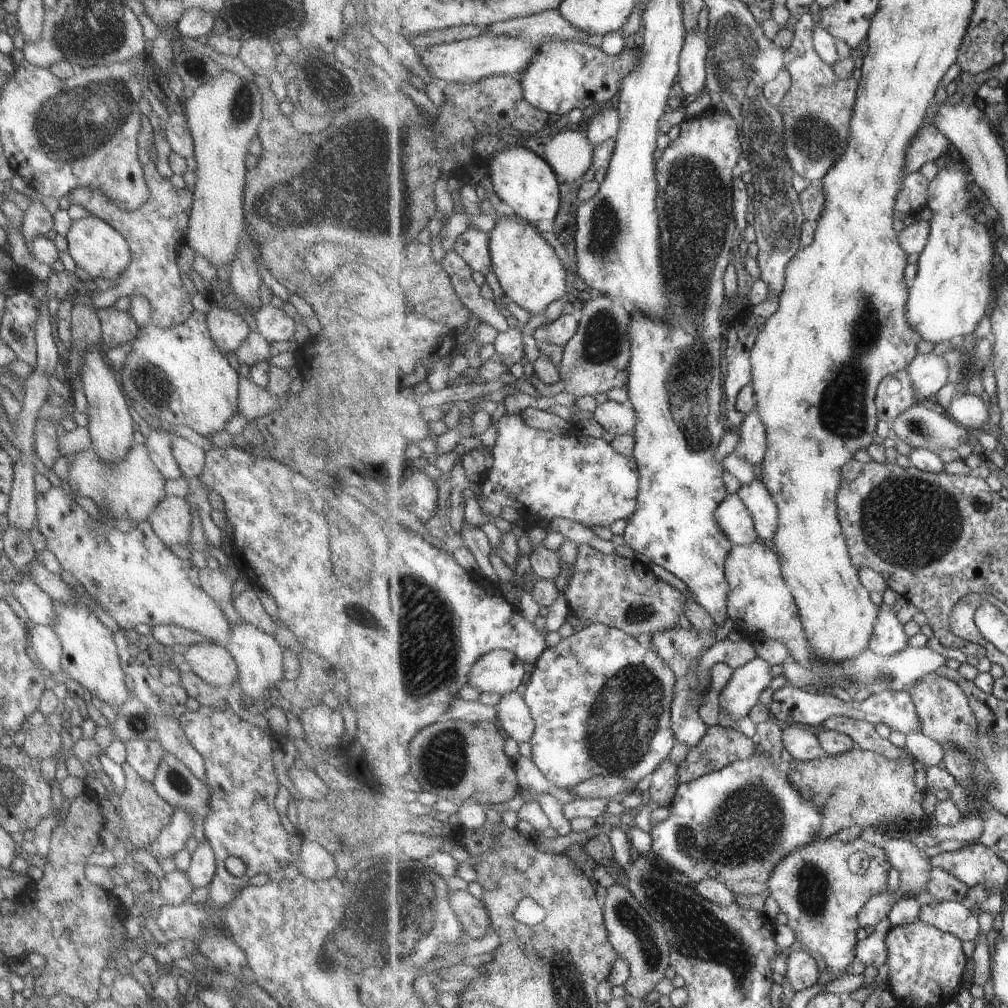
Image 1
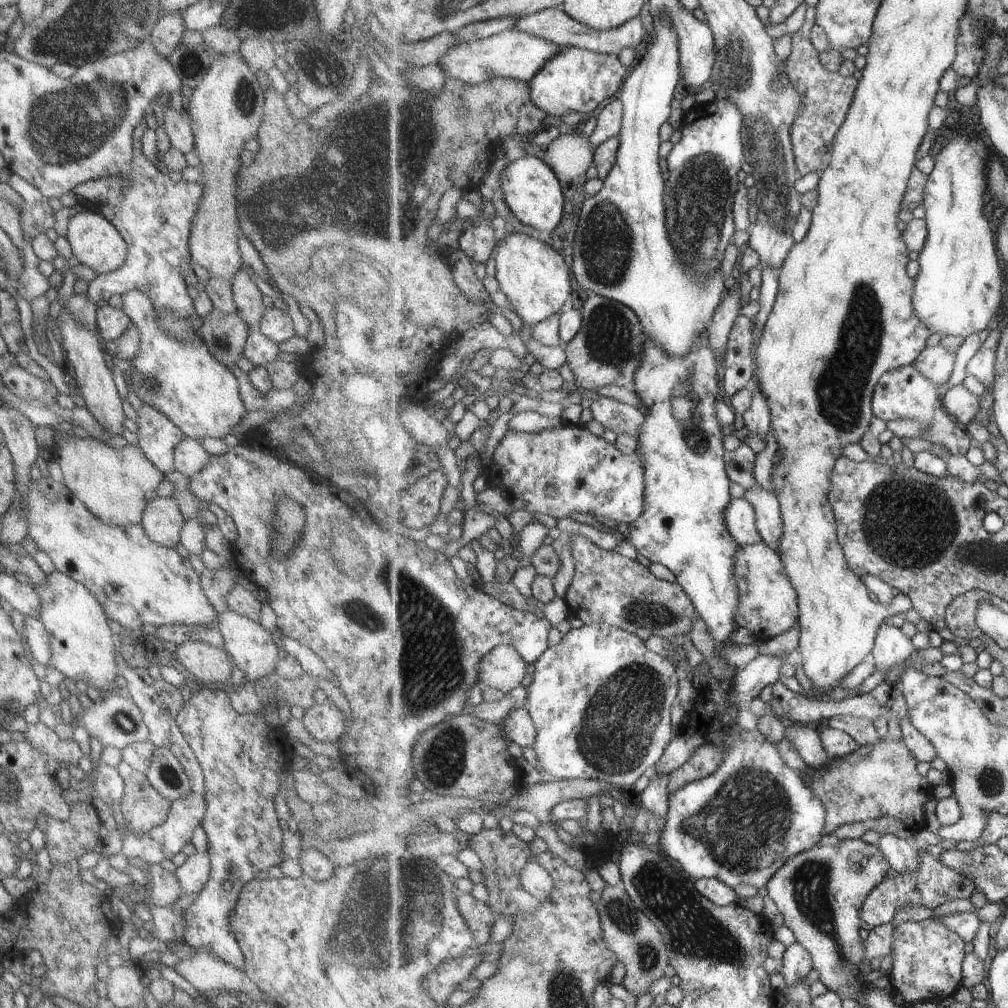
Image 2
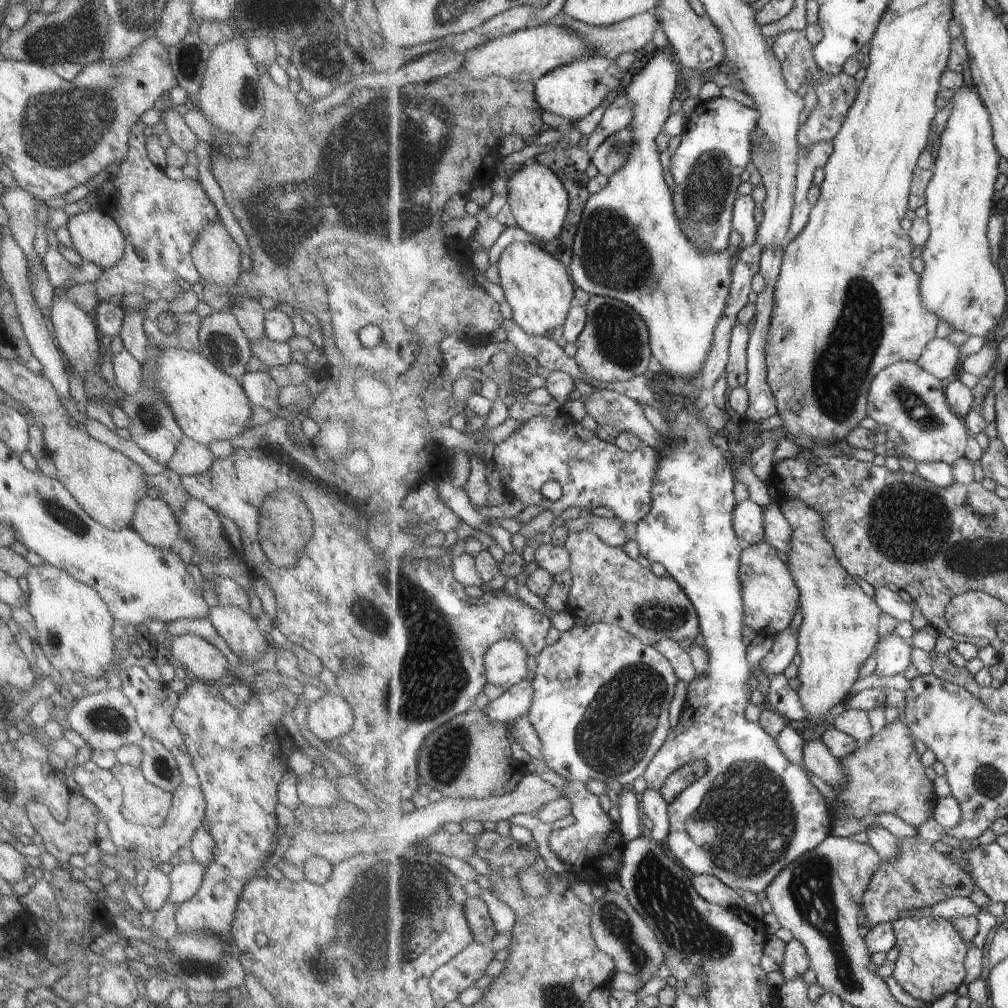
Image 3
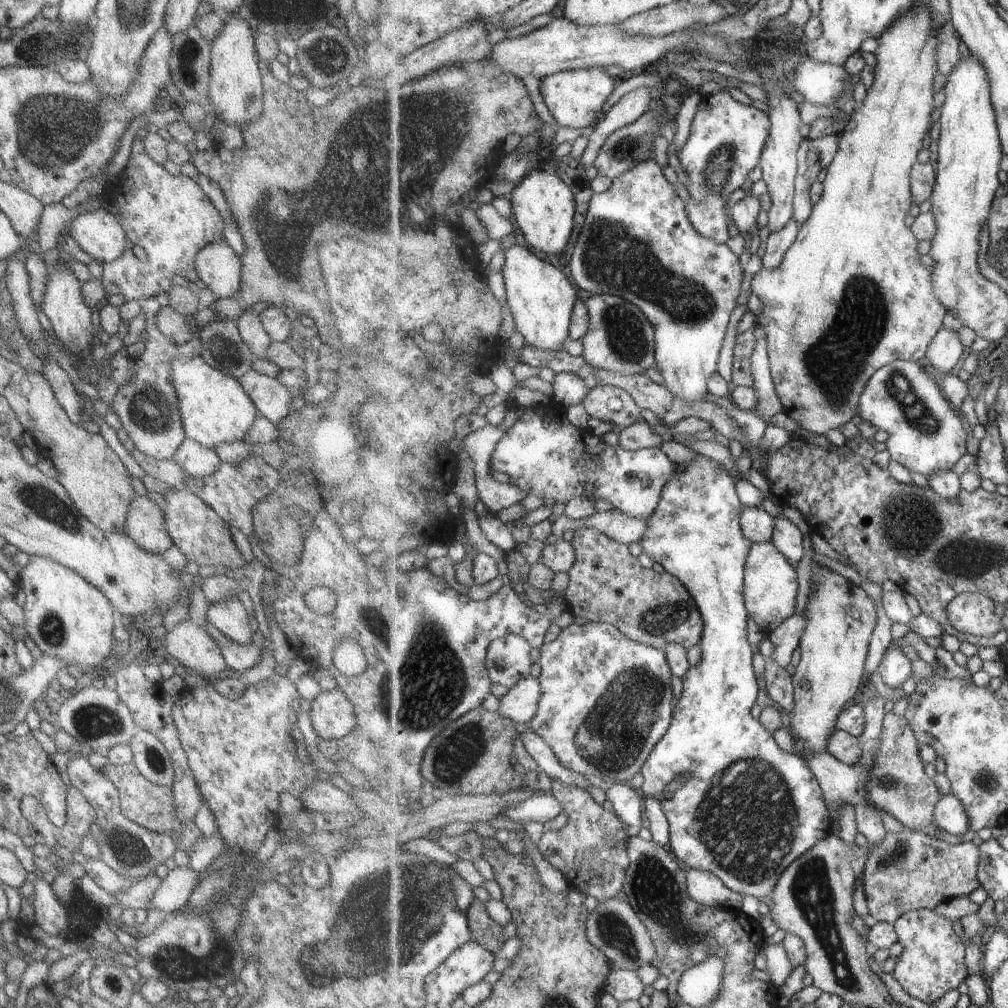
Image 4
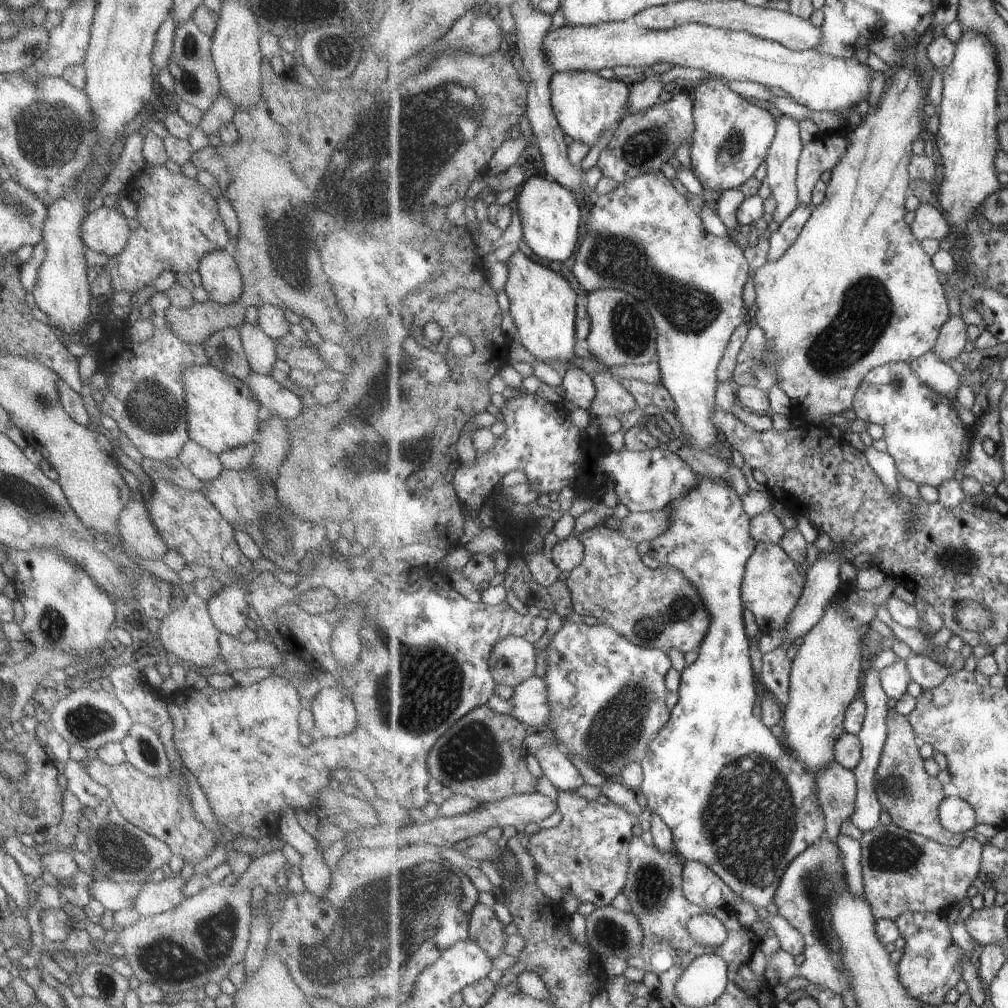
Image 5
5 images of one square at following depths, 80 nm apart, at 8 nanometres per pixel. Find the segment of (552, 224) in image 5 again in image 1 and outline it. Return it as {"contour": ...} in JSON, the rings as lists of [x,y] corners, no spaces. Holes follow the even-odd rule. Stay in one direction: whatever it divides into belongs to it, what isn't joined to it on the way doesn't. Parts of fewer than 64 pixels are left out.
{"contour":[[[511,145],[495,151],[489,159],[489,176],[494,192],[509,205],[514,214],[535,226],[549,227],[561,210],[561,187],[551,165],[531,148]]]}

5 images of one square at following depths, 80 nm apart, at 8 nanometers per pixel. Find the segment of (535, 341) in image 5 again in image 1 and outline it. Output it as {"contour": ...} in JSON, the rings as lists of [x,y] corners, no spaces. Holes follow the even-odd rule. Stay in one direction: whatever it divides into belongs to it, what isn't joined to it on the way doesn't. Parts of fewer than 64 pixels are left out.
{"contour":[[[515,214],[501,215],[495,222],[495,226],[489,232],[489,256],[492,258],[492,268],[507,300],[519,304],[533,316],[544,312],[553,301],[568,298],[567,270],[555,254],[555,248],[539,234],[544,227],[529,226],[527,220]]]}

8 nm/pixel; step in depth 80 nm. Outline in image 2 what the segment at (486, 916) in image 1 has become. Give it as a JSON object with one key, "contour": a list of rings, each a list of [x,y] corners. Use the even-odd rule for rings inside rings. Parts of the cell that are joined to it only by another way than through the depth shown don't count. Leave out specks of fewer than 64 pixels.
{"contour":[[[465,893],[457,897],[457,906],[470,929],[474,931],[476,944],[488,944],[496,914],[487,901],[477,900],[473,894]]]}

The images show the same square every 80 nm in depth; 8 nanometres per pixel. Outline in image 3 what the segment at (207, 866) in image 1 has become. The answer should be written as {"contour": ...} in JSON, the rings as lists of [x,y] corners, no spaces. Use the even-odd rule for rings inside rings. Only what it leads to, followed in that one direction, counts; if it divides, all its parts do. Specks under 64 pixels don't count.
{"contour":[[[189,860],[189,862],[181,861],[175,867],[171,868],[171,872],[167,874],[167,880],[169,880],[169,894],[165,898],[165,903],[178,904],[185,903],[199,888],[201,880],[203,880],[204,868],[195,862],[195,860]]]}

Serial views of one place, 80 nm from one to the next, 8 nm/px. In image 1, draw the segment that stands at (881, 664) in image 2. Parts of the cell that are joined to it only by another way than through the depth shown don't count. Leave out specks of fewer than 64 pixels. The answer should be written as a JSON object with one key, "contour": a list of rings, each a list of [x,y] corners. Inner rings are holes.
{"contour":[[[885,603],[879,606],[882,612],[879,613],[869,648],[880,655],[889,656],[909,647],[910,638],[905,634],[901,620],[890,606]]]}

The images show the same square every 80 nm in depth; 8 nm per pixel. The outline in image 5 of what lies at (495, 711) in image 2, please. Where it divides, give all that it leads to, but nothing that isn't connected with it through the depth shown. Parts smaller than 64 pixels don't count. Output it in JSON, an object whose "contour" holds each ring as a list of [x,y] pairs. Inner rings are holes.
{"contour":[[[541,676],[523,682],[510,700],[515,708],[510,716],[529,724],[530,728],[548,726],[554,717],[554,707],[549,700],[547,682]]]}

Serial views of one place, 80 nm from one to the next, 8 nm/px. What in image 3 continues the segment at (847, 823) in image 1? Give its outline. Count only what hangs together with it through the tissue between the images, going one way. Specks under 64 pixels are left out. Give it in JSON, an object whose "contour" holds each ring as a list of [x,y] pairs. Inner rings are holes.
{"contour":[[[898,717],[861,744],[853,754],[840,760],[846,774],[846,783],[834,788],[831,786],[838,798],[838,803],[829,804],[833,820],[846,819],[848,816],[863,818],[889,812],[917,829],[925,824],[929,814],[933,816],[938,800],[935,785],[925,774],[926,766],[921,762],[910,734],[908,723]]]}

